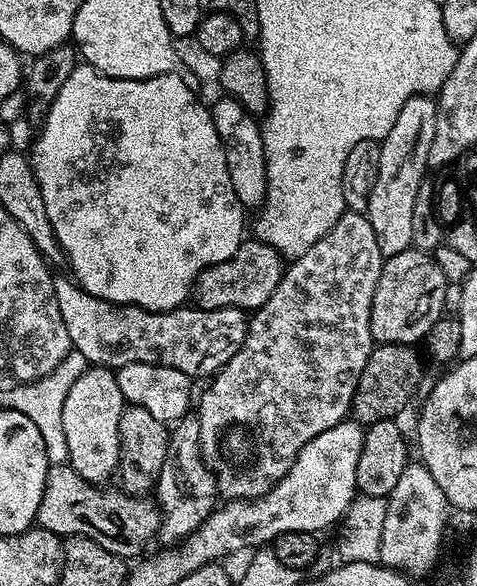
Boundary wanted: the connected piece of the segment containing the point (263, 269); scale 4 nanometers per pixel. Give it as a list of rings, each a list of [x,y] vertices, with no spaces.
[[[257,238],[243,239],[232,258],[216,266],[208,266],[198,275],[192,293],[193,303],[206,312],[221,308],[259,308],[264,306],[264,302],[268,302],[268,298],[272,298],[276,286],[280,286],[283,271],[284,258],[276,249]]]

